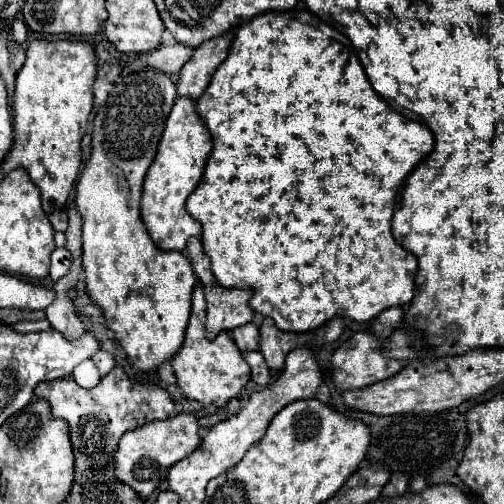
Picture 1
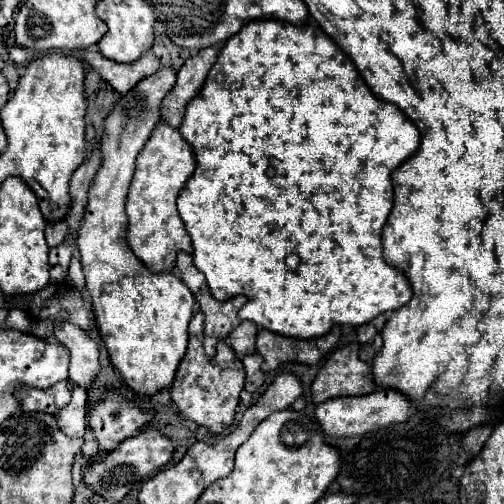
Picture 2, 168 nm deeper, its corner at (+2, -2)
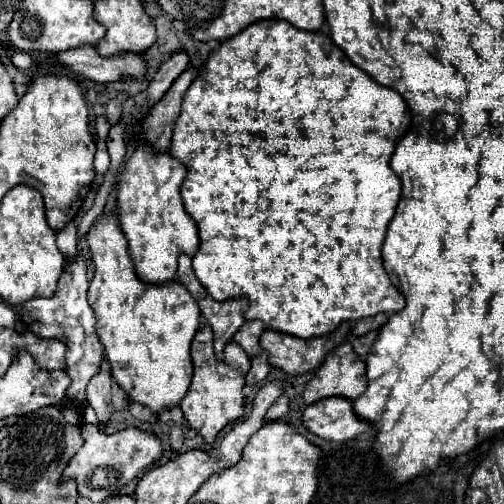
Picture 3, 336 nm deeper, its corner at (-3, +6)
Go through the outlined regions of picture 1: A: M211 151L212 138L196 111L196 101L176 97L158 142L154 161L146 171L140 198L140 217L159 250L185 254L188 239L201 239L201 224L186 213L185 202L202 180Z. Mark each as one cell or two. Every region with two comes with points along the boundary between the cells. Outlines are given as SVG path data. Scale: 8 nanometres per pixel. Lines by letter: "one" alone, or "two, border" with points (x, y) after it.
A: one

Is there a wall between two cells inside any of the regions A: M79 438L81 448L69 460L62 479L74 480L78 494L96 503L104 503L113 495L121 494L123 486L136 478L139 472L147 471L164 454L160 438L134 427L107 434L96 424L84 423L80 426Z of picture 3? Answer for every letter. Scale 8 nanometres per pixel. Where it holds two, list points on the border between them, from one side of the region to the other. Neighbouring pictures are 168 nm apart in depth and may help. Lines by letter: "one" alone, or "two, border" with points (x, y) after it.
A: one

